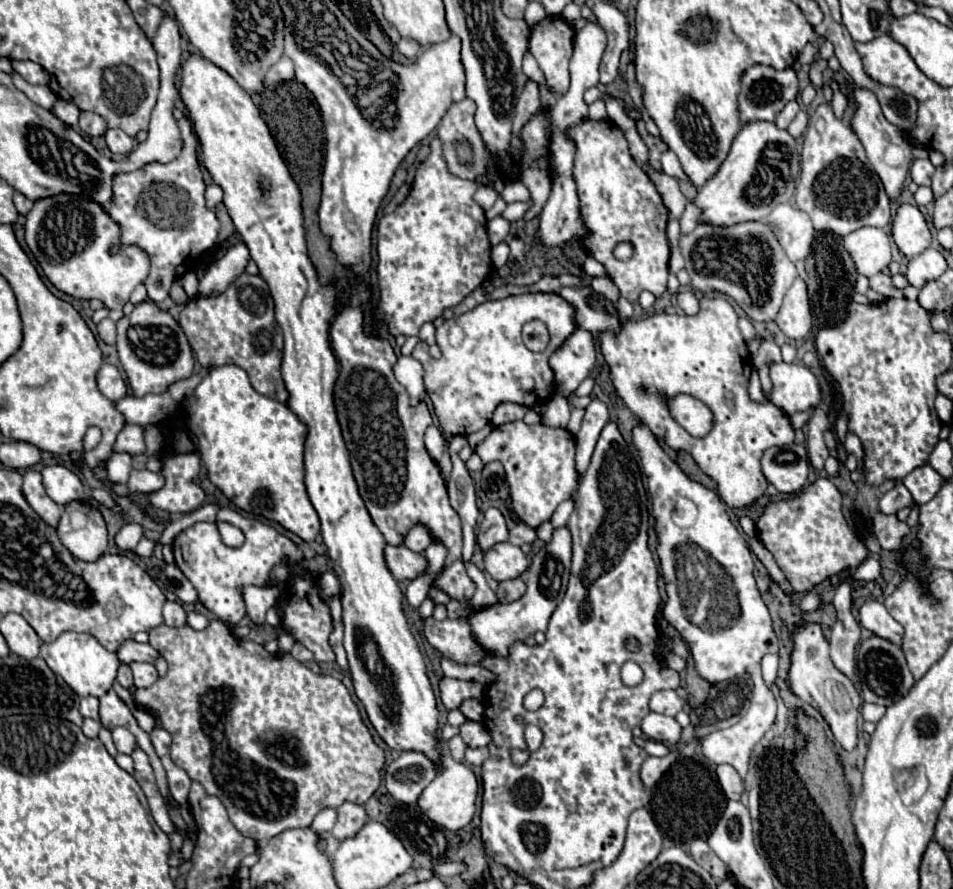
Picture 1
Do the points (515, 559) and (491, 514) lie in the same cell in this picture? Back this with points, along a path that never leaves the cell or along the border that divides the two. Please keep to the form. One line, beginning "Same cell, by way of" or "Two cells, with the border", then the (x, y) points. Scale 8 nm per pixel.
Two cells, with the border (480, 552), (486, 552), (487, 550), (493, 548), (495, 544), (507, 541)

